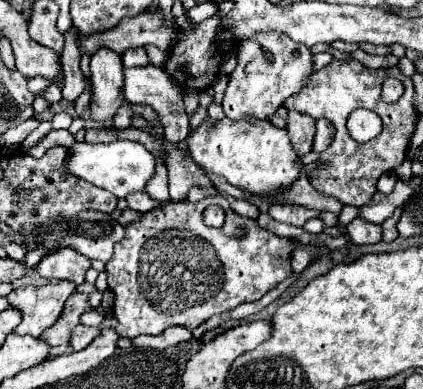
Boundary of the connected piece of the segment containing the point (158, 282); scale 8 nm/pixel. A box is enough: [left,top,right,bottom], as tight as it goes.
[106,194,298,338]

